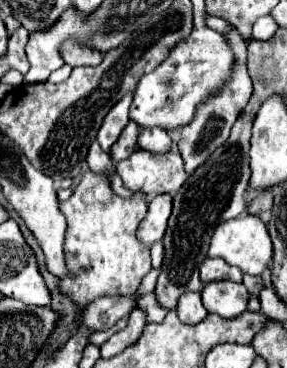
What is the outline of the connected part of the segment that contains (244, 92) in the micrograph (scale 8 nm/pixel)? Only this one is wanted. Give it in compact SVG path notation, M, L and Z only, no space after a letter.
M237 29L227 31L225 39L229 39L229 47L233 47L233 55L237 59L237 63L233 63L233 79L229 79L229 83L225 83L225 89L217 91L217 95L213 95L213 99L205 99L205 103L201 103L201 107L197 107L197 115L193 117L193 123L189 123L189 127L185 127L179 133L177 143L179 143L181 157L185 161L187 175L191 175L201 163L207 161L207 157L221 143L225 143L235 119L239 117L241 109L247 105L247 101L251 97L251 79L249 79L249 73L247 73L247 43L237 33Z

